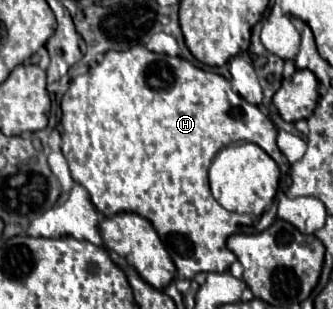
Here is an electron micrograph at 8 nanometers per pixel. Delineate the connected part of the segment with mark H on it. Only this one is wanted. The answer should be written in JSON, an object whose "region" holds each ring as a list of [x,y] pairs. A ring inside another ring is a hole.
{"region":[[[135,45],[127,51],[107,51],[101,63],[69,83],[61,99],[61,111],[61,149],[69,163],[71,177],[87,189],[91,203],[105,217],[135,211],[149,219],[173,255],[171,259],[181,279],[193,279],[201,271],[227,271],[235,261],[235,255],[225,245],[227,237],[233,233],[261,233],[275,221],[275,207],[257,219],[255,215],[239,215],[223,209],[211,195],[207,179],[209,165],[213,157],[231,143],[249,141],[259,145],[277,163],[287,161],[275,143],[277,129],[269,117],[265,117],[257,105],[233,93],[231,83],[219,73],[203,71],[181,57],[153,53],[144,45]]]}

